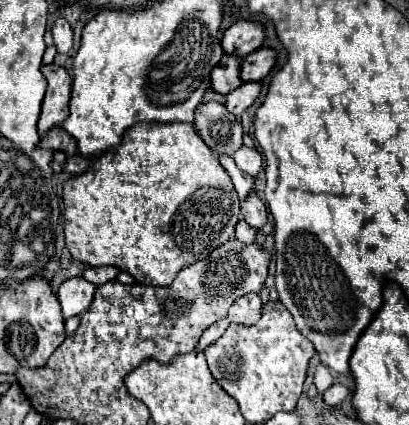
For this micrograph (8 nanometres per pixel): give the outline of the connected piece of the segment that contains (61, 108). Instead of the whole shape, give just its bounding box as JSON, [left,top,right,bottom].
[38,64,72,136]

